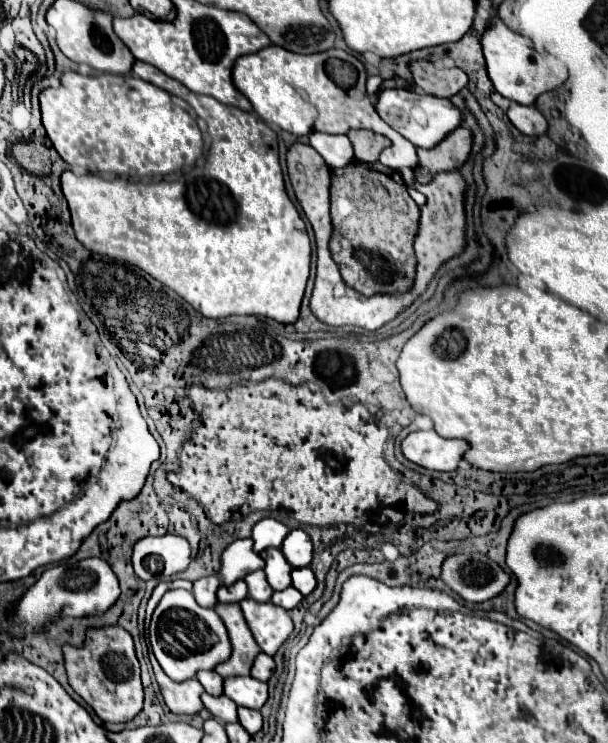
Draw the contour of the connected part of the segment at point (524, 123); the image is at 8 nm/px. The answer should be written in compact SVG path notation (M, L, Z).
M511 103L507 117L525 135L545 135L547 133L547 121L535 107Z

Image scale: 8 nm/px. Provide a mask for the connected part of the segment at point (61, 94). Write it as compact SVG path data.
M67 71L61 87L43 89L39 101L43 125L61 159L89 173L167 175L203 155L203 137L193 117L175 105L167 91L131 75L85 77Z

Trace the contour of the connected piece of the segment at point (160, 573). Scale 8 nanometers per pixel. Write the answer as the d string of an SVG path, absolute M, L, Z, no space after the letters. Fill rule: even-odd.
M179 535L145 537L135 543L133 569L143 579L169 579L191 561L189 541Z

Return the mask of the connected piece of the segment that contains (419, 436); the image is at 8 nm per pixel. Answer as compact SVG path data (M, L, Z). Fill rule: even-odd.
M433 429L409 433L401 451L407 461L431 471L455 471L469 445L461 439L443 439Z

